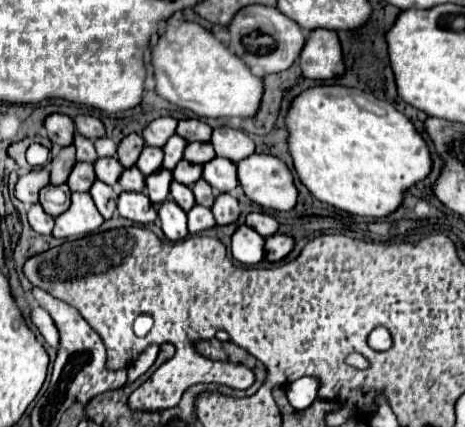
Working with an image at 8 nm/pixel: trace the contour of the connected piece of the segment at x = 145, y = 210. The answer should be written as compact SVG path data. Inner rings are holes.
M121 192L117 210L123 218L137 224L153 224L157 220L157 210L145 192Z

